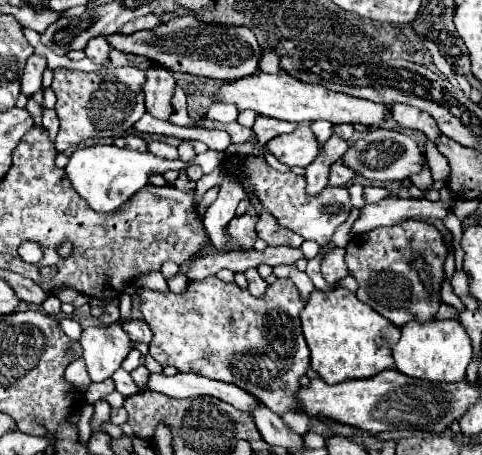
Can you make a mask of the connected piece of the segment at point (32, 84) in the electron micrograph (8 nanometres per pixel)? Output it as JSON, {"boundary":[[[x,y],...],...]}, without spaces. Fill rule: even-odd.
{"boundary":[[[39,54],[29,56],[25,70],[23,70],[23,76],[21,76],[21,92],[25,96],[31,96],[37,90],[41,90],[41,76],[43,76],[45,68],[47,68],[45,56],[39,56]]]}

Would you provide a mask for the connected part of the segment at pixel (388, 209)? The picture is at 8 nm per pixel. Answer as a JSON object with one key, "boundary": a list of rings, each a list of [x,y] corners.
{"boundary":[[[449,188],[441,190],[441,200],[431,202],[427,198],[415,200],[415,198],[399,198],[399,196],[389,196],[383,198],[377,204],[365,204],[359,218],[353,224],[353,234],[365,234],[381,226],[395,226],[401,224],[409,218],[415,216],[431,216],[431,218],[443,218],[451,214],[453,206],[453,196]]]}

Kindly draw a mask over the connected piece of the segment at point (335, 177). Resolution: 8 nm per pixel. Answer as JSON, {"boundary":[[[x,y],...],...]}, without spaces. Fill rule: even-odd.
{"boundary":[[[337,160],[333,166],[331,166],[331,176],[329,176],[329,186],[347,186],[347,182],[353,178],[353,170],[345,168],[341,164],[341,160]]]}

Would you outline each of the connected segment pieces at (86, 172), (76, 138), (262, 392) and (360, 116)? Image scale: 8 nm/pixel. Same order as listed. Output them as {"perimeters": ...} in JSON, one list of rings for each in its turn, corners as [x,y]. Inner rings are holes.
{"perimeters":[[[[89,146],[89,148],[77,148],[71,154],[71,160],[65,168],[73,188],[81,198],[89,202],[89,206],[97,212],[113,212],[121,208],[135,192],[139,192],[147,182],[151,172],[167,172],[167,170],[185,170],[189,164],[177,160],[165,160],[157,158],[151,152],[133,152],[133,150],[121,150],[117,146]]],[[[69,68],[53,70],[51,88],[57,96],[55,112],[61,122],[59,152],[91,138],[117,138],[145,114],[143,102],[145,74],[139,68],[117,68],[111,72],[79,72]]],[[[217,276],[189,280],[185,292],[181,294],[173,294],[171,290],[157,292],[140,288],[139,296],[143,320],[153,332],[149,354],[161,366],[175,366],[179,372],[193,372],[211,380],[235,384],[277,414],[285,414],[295,408],[293,392],[299,388],[299,380],[306,374],[310,364],[309,350],[299,320],[299,312],[305,308],[305,302],[301,300],[299,290],[291,280],[281,278],[275,284],[269,284],[261,298],[251,296],[235,282],[223,282]]],[[[257,72],[253,76],[245,76],[241,80],[233,80],[229,84],[223,84],[215,96],[217,102],[235,104],[239,112],[253,110],[255,114],[287,120],[287,122],[315,122],[315,120],[327,120],[331,124],[367,124],[377,126],[385,122],[387,108],[383,104],[373,104],[369,100],[357,100],[353,96],[345,96],[341,92],[331,92],[327,88],[321,88],[317,84],[301,84],[299,80],[293,80],[285,72],[277,74],[265,74]]]]}

